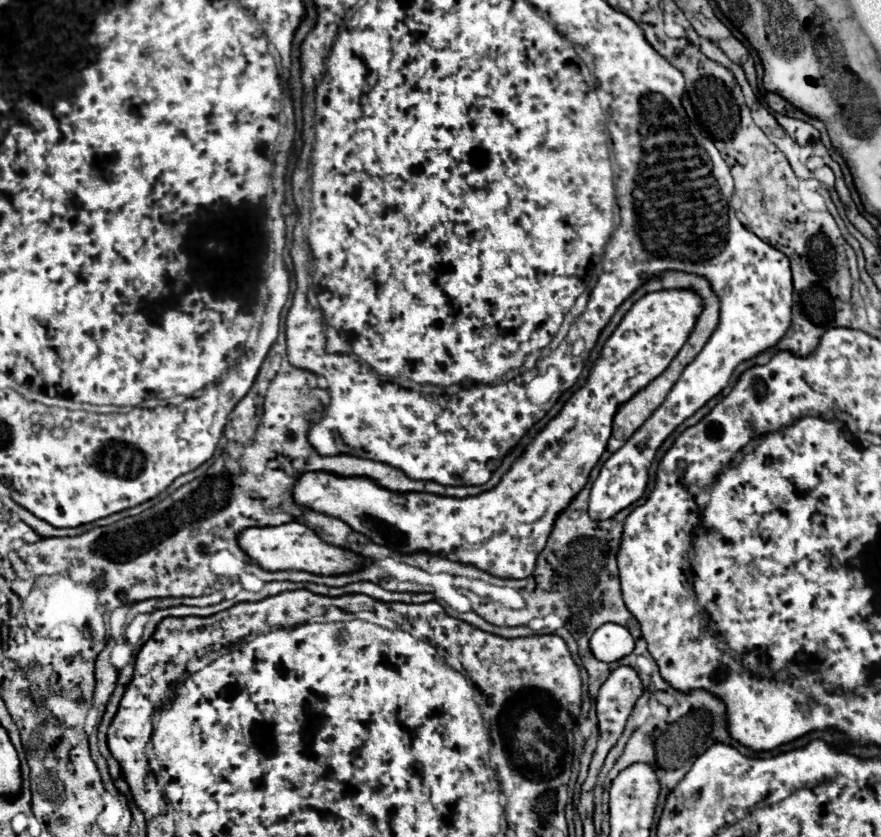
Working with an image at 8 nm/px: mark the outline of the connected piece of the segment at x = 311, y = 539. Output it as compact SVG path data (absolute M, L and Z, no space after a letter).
M290 522L274 528L246 528L238 536L238 546L246 552L252 562L270 572L306 570L312 574L342 574L360 568L356 554L322 542L306 524L300 522Z

